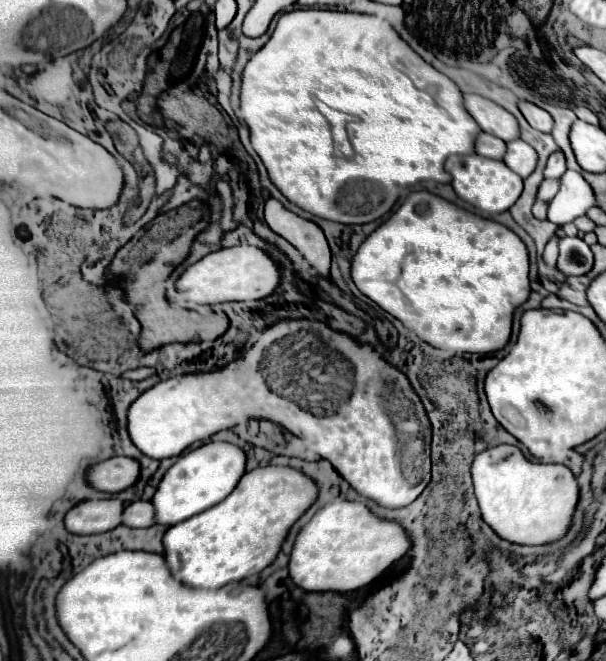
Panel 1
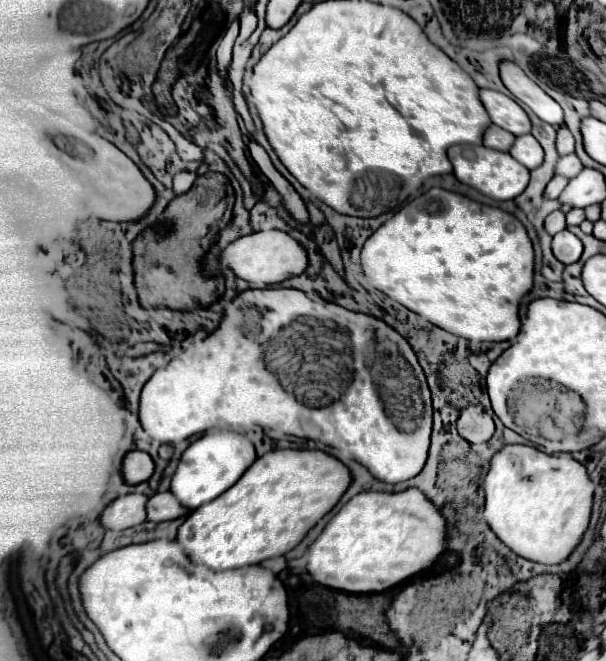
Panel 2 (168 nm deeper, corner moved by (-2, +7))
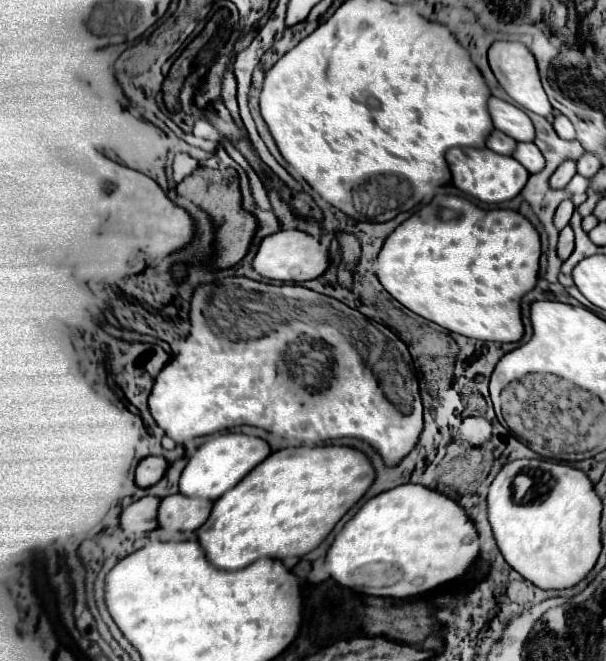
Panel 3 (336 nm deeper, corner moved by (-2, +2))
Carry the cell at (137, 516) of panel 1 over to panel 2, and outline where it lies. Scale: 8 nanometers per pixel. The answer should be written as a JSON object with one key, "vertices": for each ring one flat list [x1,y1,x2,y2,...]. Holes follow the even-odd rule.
{"vertices":[[157,492,147,500,147,520,149,522,175,520,185,514,189,514,189,510,185,510,171,492]]}

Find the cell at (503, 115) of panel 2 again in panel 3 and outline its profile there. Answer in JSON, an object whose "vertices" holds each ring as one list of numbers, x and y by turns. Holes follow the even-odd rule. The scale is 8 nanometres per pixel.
{"vertices":[[491,97,489,113,491,113,495,129,503,131,505,135,513,137,515,141,533,141,535,139,533,123,527,117,527,113,521,111,519,107,515,107,507,101,501,101,497,97]]}

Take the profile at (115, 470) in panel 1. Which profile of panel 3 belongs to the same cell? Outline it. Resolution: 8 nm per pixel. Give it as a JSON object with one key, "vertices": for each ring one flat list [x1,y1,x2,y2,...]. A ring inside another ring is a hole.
{"vertices":[[145,457,137,467,135,483,139,487,151,487,151,485,155,485,163,479,167,469,169,469,167,459,163,459,163,457]]}

